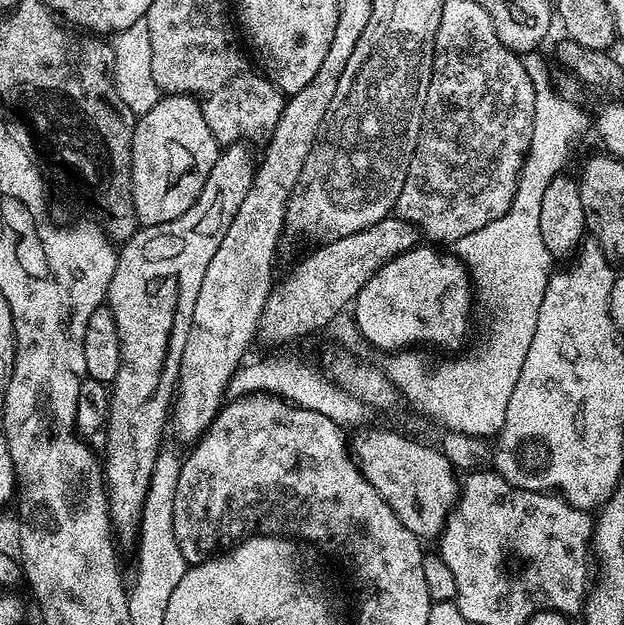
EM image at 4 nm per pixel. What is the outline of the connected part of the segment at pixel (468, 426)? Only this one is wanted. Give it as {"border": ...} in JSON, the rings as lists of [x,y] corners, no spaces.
{"border":[[[533,51],[523,54],[521,61],[526,73],[534,84],[534,126],[530,135],[528,154],[520,168],[518,187],[514,195],[514,203],[502,219],[494,219],[494,223],[486,223],[486,227],[478,227],[478,231],[470,231],[470,235],[462,235],[454,243],[454,252],[460,262],[468,268],[473,286],[488,300],[492,308],[492,322],[488,325],[488,342],[481,353],[472,353],[469,357],[456,358],[448,355],[445,361],[435,361],[427,357],[424,351],[396,351],[386,364],[386,372],[397,394],[404,397],[420,413],[425,413],[432,421],[441,425],[441,430],[449,433],[465,433],[485,439],[499,434],[502,423],[506,423],[506,406],[510,404],[510,394],[514,392],[514,383],[518,383],[518,375],[522,375],[522,363],[526,363],[526,351],[530,351],[530,343],[534,339],[534,331],[538,331],[538,307],[542,307],[542,299],[546,295],[548,278],[554,272],[552,252],[542,243],[542,231],[538,224],[542,195],[550,179],[565,172],[564,164],[568,161],[568,152],[579,135],[584,119],[580,108],[570,100],[554,91],[550,77],[550,69],[541,56]]]}

